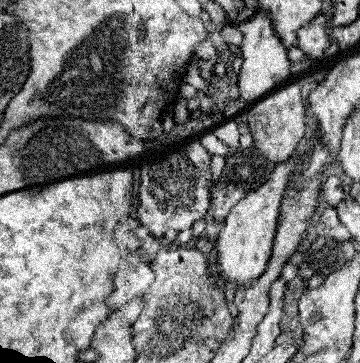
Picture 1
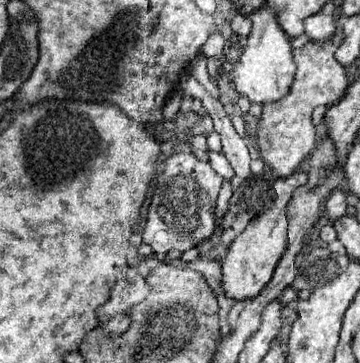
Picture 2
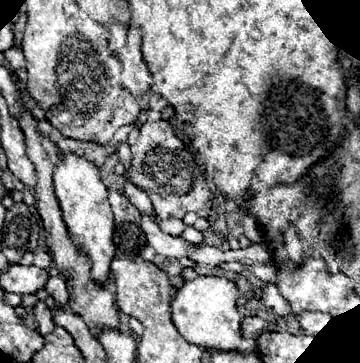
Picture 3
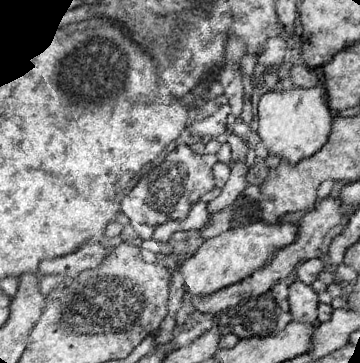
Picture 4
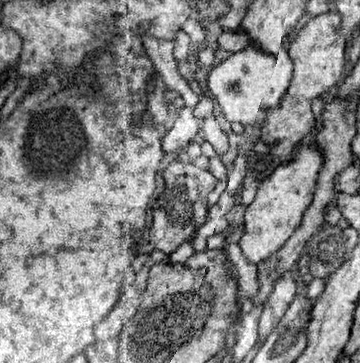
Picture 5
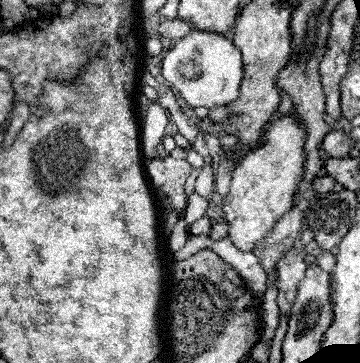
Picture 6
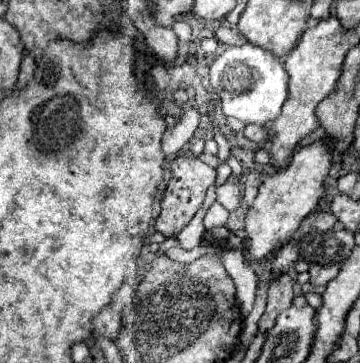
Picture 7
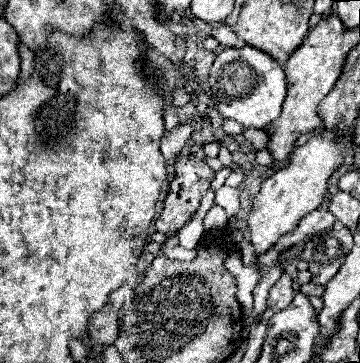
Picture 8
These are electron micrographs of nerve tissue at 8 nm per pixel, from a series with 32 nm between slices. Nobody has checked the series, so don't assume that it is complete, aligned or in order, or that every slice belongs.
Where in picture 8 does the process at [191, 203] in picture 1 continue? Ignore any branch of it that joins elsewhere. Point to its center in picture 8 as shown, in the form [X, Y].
[193, 179]

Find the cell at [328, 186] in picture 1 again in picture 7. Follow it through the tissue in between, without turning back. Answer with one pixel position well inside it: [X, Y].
[356, 185]

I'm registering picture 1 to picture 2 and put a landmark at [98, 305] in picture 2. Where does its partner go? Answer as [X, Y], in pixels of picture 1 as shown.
[103, 296]

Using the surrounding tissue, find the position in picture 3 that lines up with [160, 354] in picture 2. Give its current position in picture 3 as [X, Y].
[66, 60]

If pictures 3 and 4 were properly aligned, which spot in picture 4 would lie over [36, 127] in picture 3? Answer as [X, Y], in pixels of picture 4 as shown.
[162, 341]

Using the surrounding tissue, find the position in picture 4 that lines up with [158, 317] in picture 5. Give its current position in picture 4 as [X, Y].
[100, 287]

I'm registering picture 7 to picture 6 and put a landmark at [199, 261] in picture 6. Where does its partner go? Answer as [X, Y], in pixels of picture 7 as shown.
[204, 267]

